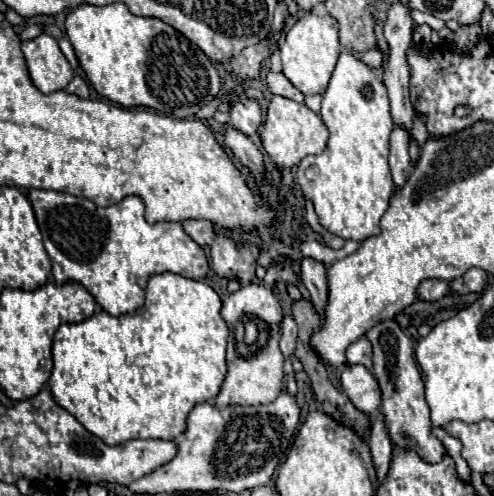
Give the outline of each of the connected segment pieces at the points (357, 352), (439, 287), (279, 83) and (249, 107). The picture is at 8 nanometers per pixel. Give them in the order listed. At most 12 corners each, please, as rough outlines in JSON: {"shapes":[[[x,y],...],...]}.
{"shapes":[[[360,337],[346,349],[348,363],[372,369],[372,345]],[[426,279],[418,287],[418,297],[436,301],[450,293],[450,283]],[[268,71],[266,83],[274,95],[304,101],[282,73]],[[254,99],[236,101],[230,123],[252,137],[262,123],[260,105]]]}

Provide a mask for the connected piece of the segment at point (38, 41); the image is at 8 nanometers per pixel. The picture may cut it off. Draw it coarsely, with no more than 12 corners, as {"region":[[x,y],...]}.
{"region":[[54,37],[22,41],[42,93],[60,91],[74,71]]}

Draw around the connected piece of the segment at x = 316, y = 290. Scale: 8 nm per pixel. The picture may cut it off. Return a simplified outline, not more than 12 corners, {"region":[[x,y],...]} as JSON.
{"region":[[300,261],[300,279],[322,315],[328,299],[326,267]]}

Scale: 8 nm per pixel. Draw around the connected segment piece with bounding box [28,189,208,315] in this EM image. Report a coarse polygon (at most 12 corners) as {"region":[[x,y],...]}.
{"region":[[30,189],[54,281],[110,315],[140,309],[156,273],[208,273],[182,223]]}

